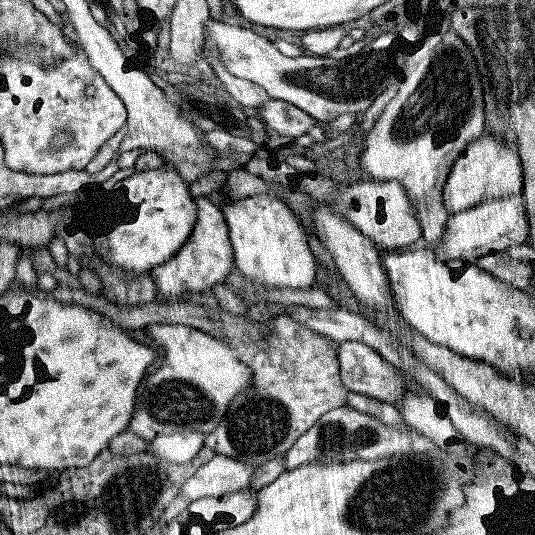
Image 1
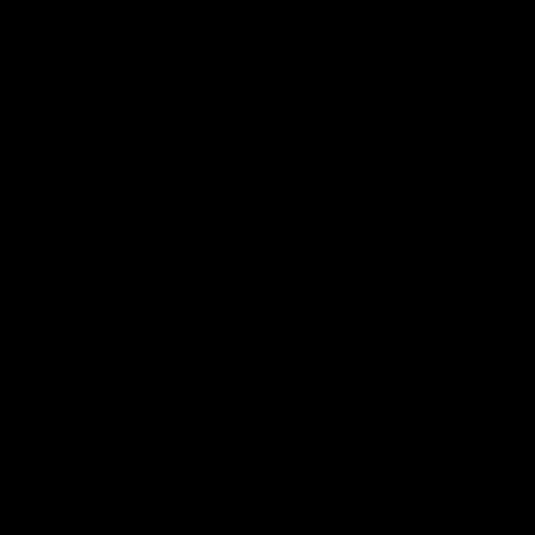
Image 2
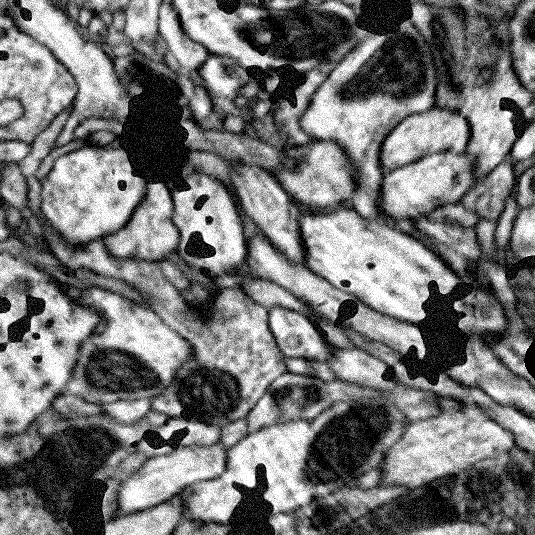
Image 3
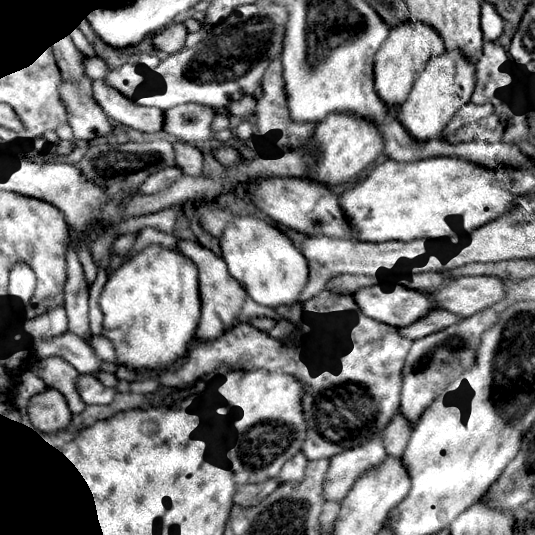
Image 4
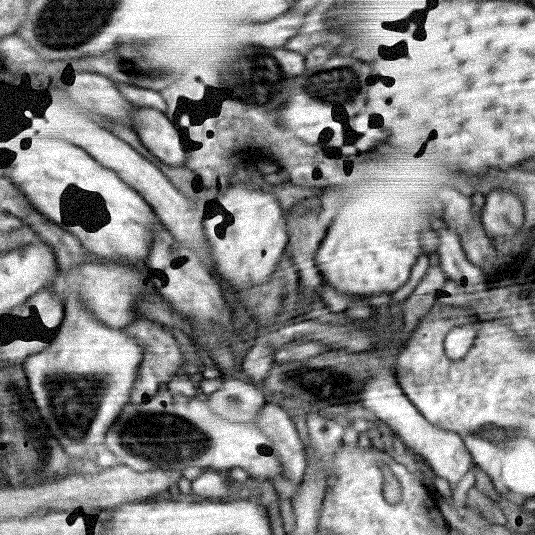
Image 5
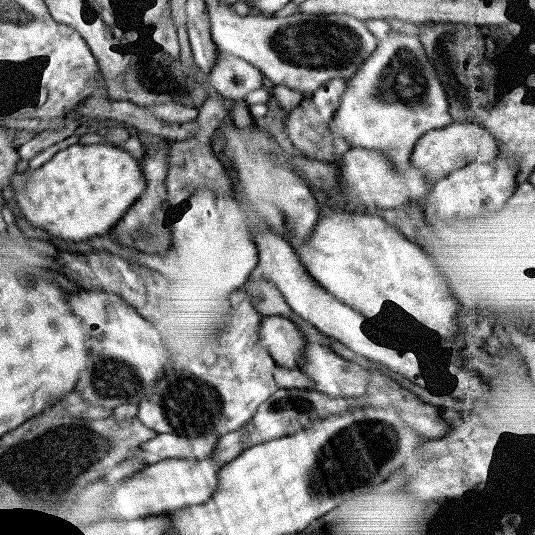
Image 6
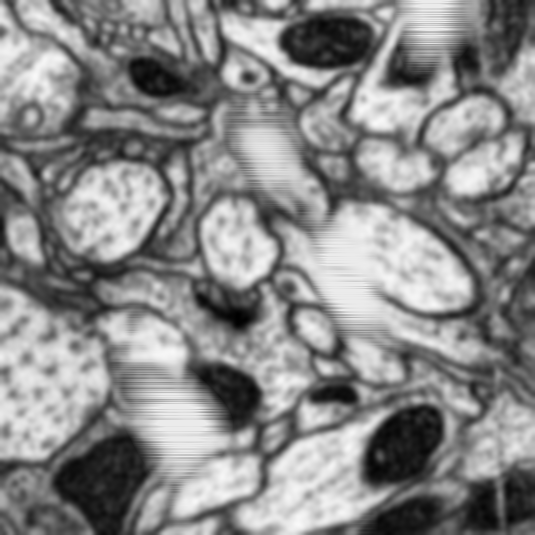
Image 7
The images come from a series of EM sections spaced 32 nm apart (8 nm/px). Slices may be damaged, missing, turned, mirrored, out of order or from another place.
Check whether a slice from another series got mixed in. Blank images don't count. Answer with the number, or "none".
none

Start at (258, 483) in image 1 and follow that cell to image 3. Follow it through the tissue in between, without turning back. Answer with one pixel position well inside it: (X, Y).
(234, 433)

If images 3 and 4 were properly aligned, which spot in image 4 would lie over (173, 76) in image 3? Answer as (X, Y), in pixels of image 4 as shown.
(146, 146)

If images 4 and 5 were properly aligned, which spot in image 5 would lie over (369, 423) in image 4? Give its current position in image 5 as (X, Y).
(234, 55)

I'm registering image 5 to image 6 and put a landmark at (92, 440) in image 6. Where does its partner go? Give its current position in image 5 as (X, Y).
(338, 25)

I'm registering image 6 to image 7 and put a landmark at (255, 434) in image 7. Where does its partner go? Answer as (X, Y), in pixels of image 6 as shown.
(215, 441)

